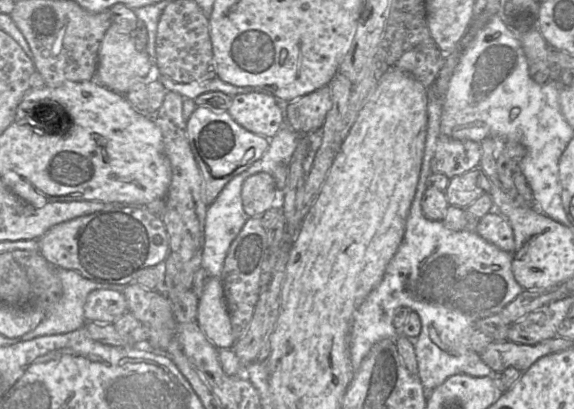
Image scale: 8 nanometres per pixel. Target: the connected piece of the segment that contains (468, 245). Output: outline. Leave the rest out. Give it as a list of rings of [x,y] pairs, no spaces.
[[[429,87],[427,98],[426,145],[404,237],[382,281],[354,314],[350,355],[355,372],[374,344],[398,337],[401,332],[393,323],[395,310],[409,307],[419,315],[422,324],[414,345],[418,376],[424,388],[432,391],[456,374],[485,377],[494,372],[469,347],[470,333],[478,320],[500,314],[524,289],[514,278],[510,252],[499,249],[475,231],[453,231],[441,221],[432,221],[424,216],[421,201],[427,189],[426,181],[432,174],[431,160],[440,134],[444,97],[436,97]]]

